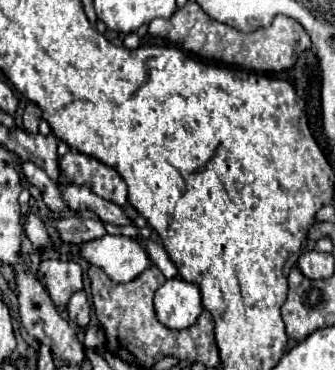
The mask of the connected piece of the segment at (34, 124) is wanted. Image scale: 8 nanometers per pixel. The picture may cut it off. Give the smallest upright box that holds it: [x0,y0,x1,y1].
[23,104,41,134]

